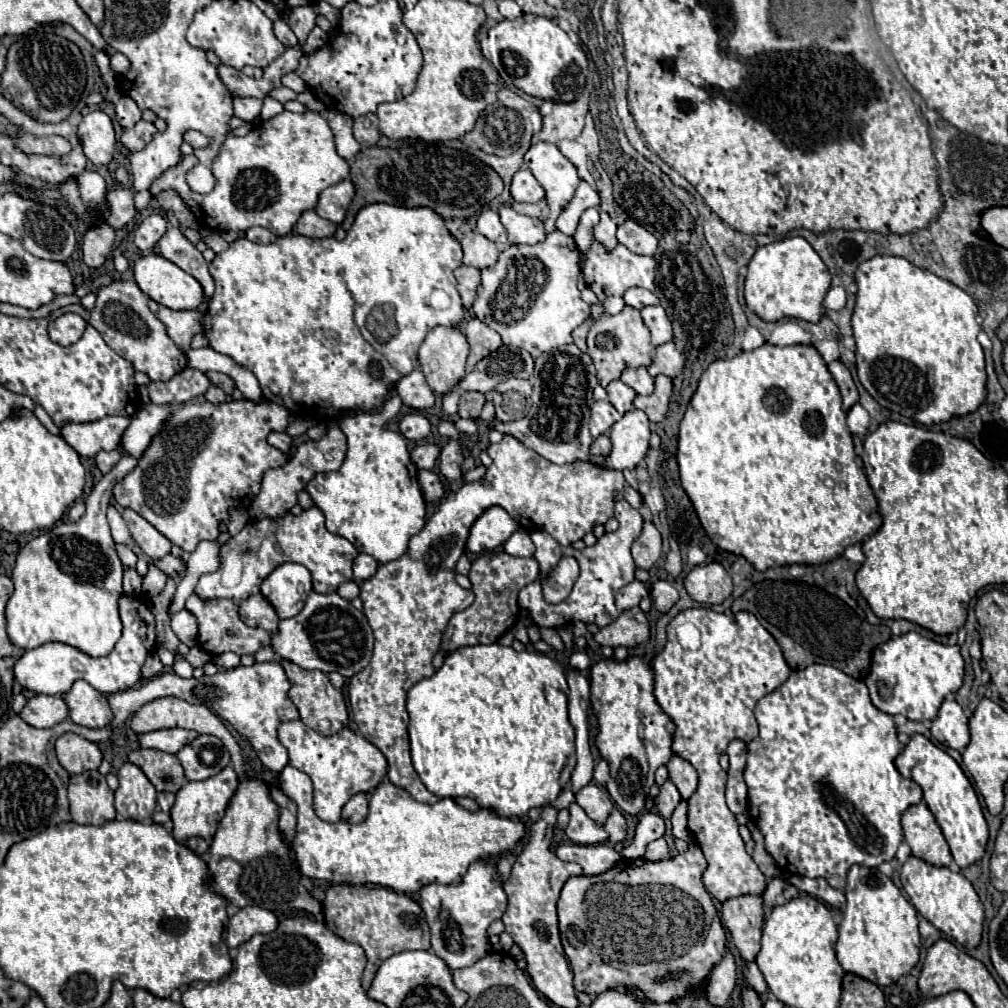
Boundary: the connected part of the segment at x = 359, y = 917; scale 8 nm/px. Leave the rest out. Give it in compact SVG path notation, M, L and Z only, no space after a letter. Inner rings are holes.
M334 884L326 890L322 902L326 926L344 938L346 942L360 944L368 956L368 964L362 976L362 988L368 990L378 966L404 950L430 950L430 928L426 916L418 902L406 894L396 894L394 890L382 886L352 886Z

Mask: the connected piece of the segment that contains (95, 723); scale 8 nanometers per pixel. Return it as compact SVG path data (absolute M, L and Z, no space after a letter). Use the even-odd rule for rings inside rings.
M76 680L70 692L64 696L72 722L98 730L112 722L112 710L108 698L102 692L96 692L88 682Z

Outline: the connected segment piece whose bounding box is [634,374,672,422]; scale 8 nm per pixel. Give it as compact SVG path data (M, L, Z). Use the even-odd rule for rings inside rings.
M660 374L656 376L656 390L650 396L636 396L634 406L646 412L650 422L660 422L668 412L670 396L672 396L672 380Z

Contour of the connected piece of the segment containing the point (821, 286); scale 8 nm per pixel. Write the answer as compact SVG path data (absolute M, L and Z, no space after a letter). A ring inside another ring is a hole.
M790 236L766 246L760 246L748 264L744 282L744 298L748 308L764 322L782 318L798 318L818 322L822 318L822 300L830 288L830 272L802 236Z

